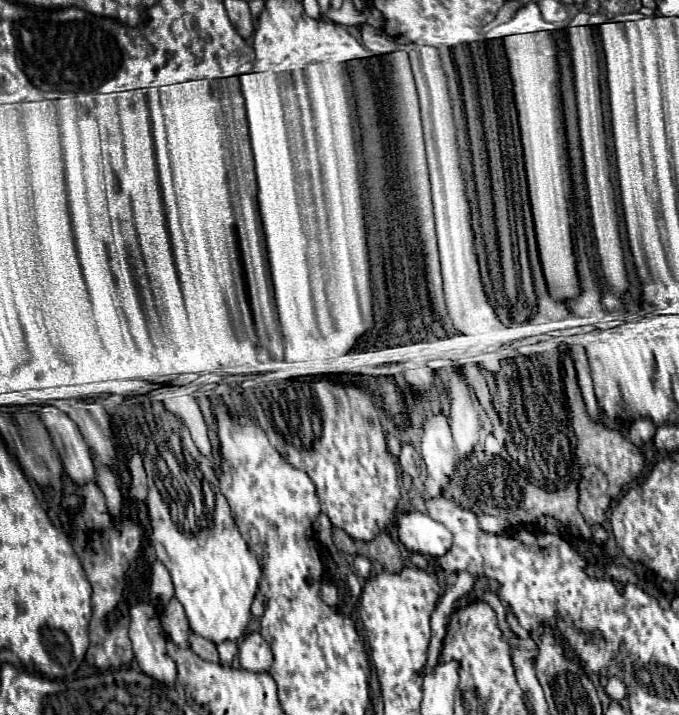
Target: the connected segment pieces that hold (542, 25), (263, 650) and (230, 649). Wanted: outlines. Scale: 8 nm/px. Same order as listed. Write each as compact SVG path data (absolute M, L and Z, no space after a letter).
M535 1L525 3L523 7L517 9L517 13L503 25L491 29L485 37L487 39L501 39L513 33L529 33L529 31L555 31L555 29L563 29L561 23L547 23L541 17L539 5Z
M249 633L241 645L239 645L239 663L243 669L253 671L253 673L261 673L261 671L269 671L271 663L273 663L273 655L271 649L267 647L267 641L257 633Z
M223 641L223 643L217 645L217 651L219 651L219 657L221 657L221 663L231 663L231 659L237 653L237 643L235 641Z

